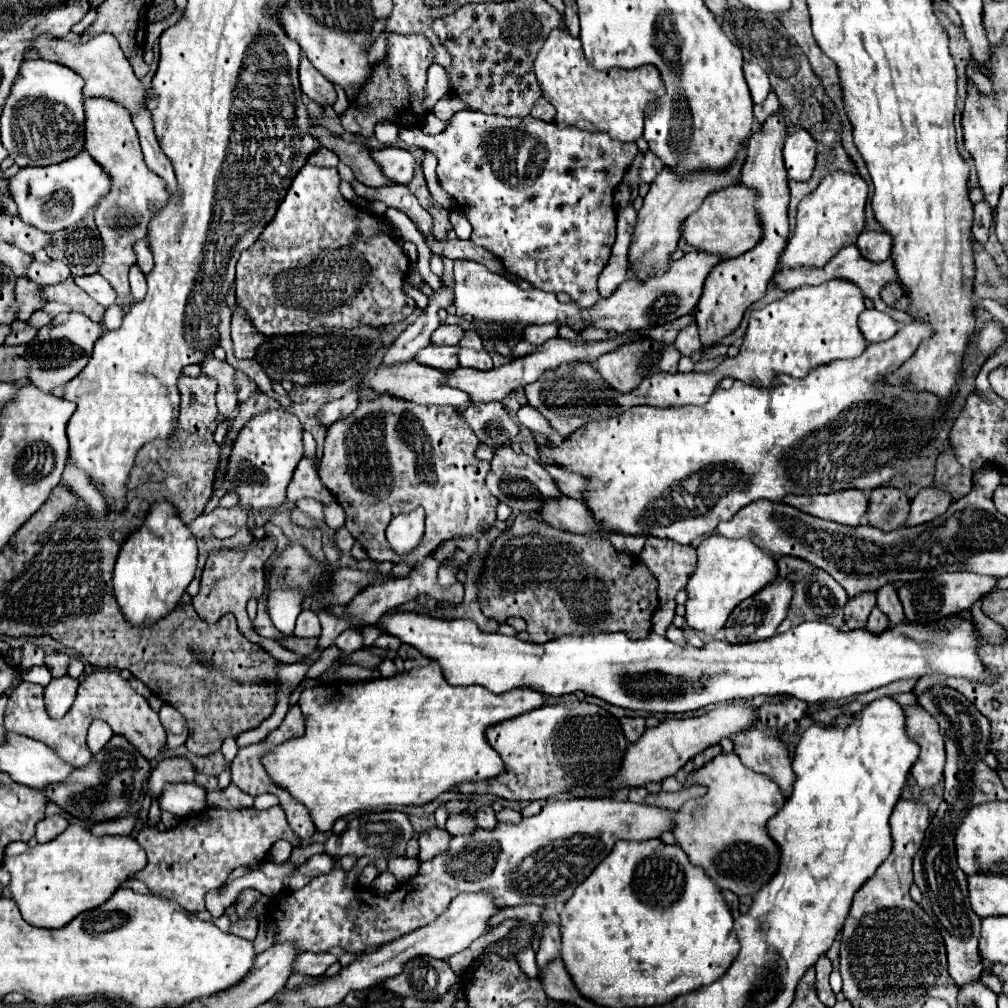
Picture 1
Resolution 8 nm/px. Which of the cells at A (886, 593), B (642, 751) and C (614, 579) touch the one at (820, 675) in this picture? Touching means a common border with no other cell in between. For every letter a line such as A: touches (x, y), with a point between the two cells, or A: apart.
A: touches (896, 623)
B: touches (733, 700)
C: touches (589, 633)

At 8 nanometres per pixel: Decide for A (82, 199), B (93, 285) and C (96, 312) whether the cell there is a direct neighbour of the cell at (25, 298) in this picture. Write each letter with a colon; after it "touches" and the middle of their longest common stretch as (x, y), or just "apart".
A: apart
B: apart
C: touches (39, 294)

